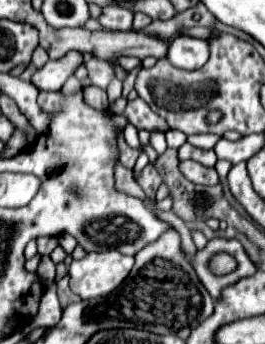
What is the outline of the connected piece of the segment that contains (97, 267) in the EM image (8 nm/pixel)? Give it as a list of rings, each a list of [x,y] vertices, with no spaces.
[[[107,250],[107,252],[89,252],[85,258],[81,260],[73,260],[69,264],[69,276],[71,276],[71,290],[75,294],[79,294],[81,298],[99,298],[105,296],[109,292],[113,292],[131,272],[135,258],[133,256],[125,256],[117,250]]]

